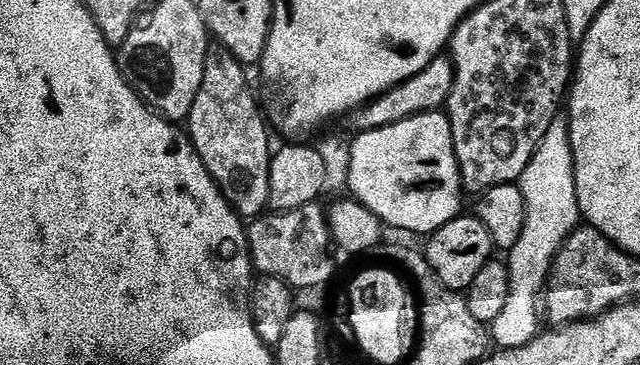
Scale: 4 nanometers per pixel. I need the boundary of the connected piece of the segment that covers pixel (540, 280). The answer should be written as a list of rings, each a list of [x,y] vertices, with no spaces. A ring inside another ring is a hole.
[[[558,118],[546,130],[546,138],[538,146],[530,166],[521,174],[518,186],[526,202],[526,222],[522,226],[522,238],[507,249],[506,263],[510,274],[510,295],[502,314],[490,325],[490,340],[497,349],[525,348],[541,331],[542,316],[536,311],[542,308],[542,293],[552,275],[552,263],[560,247],[568,241],[568,235],[581,223],[576,179],[574,178],[574,154],[570,142],[568,121]]]

